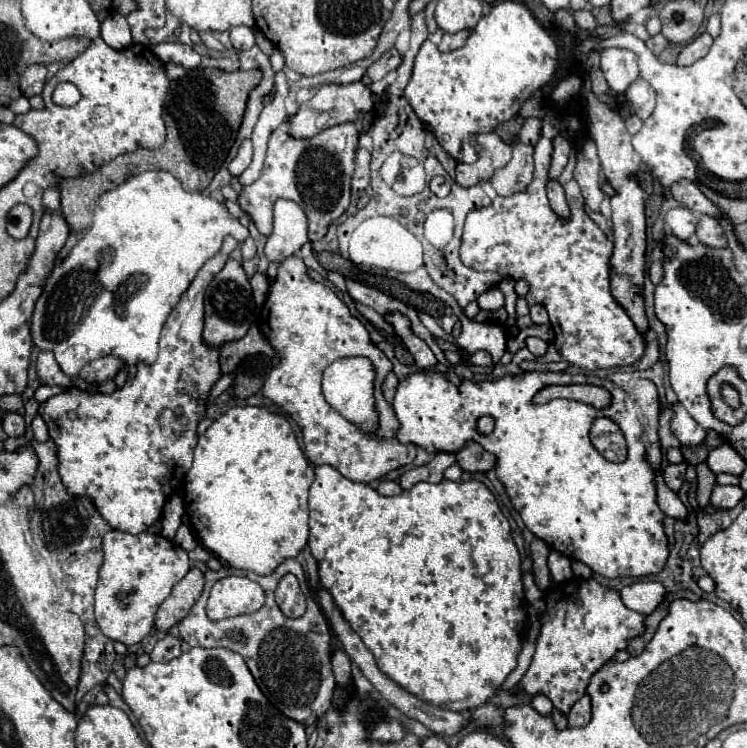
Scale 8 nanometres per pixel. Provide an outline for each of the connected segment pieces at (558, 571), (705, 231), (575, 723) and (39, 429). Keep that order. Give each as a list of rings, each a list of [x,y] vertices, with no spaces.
[[[552,551],[550,557],[548,557],[548,567],[550,567],[550,573],[552,573],[552,579],[556,583],[562,583],[562,581],[568,581],[572,577],[572,569],[570,569],[570,559],[564,557],[562,553],[556,553]]]
[[[702,215],[696,227],[696,235],[700,239],[702,245],[706,247],[726,247],[726,235],[724,229],[720,227],[720,223],[710,217],[710,215]]]
[[[584,693],[584,697],[578,699],[578,701],[572,705],[572,709],[570,709],[570,713],[568,713],[568,725],[570,725],[570,727],[582,727],[582,725],[586,725],[588,721],[590,721],[590,695]]]
[[[36,415],[36,419],[32,421],[32,431],[34,431],[34,439],[36,441],[48,441],[50,439],[50,435],[48,435],[48,427],[46,427],[46,423],[44,423],[44,419],[40,417],[40,415]]]

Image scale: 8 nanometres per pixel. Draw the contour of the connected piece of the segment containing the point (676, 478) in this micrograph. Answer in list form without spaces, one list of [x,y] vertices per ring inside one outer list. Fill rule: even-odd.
[[[682,461],[682,463],[678,463],[678,465],[668,465],[668,467],[664,469],[664,473],[662,473],[662,475],[664,475],[664,483],[666,483],[672,491],[678,491],[680,485],[684,483],[686,467],[688,467],[688,463]]]

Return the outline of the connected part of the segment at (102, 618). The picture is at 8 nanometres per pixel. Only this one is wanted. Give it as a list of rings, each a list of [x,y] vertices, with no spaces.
[[[118,529],[104,537],[102,549],[104,563],[96,587],[96,621],[108,639],[124,645],[140,643],[152,631],[160,603],[190,571],[188,553],[160,535],[152,535],[148,531],[132,535]]]

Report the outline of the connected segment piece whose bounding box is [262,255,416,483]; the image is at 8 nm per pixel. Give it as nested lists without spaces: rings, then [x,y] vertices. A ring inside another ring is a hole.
[[[296,255],[286,257],[280,263],[278,275],[268,289],[266,297],[268,309],[268,341],[276,351],[280,363],[272,367],[268,379],[264,381],[262,395],[280,405],[296,423],[302,427],[304,451],[312,465],[332,465],[338,471],[346,473],[350,481],[372,483],[374,479],[382,479],[388,471],[408,465],[416,457],[416,445],[402,445],[396,437],[368,437],[358,431],[358,427],[346,421],[338,411],[334,411],[324,395],[322,395],[322,373],[324,369],[340,359],[340,357],[370,357],[376,365],[376,397],[380,411],[380,429],[398,429],[398,419],[392,405],[382,395],[382,383],[392,371],[390,359],[370,341],[368,329],[364,323],[354,317],[348,305],[334,293],[334,289],[316,283],[308,277],[308,269],[304,261]]]

